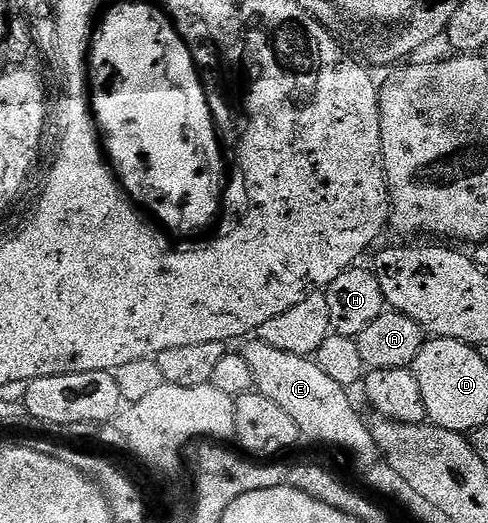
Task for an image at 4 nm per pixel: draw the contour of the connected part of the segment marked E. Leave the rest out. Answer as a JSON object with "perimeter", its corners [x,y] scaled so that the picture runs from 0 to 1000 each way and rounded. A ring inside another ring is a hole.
{"perimeter":[[[529,648],[510,650],[508,656],[508,662],[498,662],[496,673],[504,694],[512,694],[512,709],[520,709],[525,719],[525,744],[545,763],[578,778],[578,786],[594,793],[625,837],[631,834],[635,841],[658,843],[664,851],[691,851],[723,866],[746,893],[773,883],[775,860],[756,807],[738,799],[736,786],[713,761],[715,746],[707,738],[684,732],[684,725],[676,725],[676,717],[668,717],[668,709],[660,709],[639,683],[594,679]]]}

